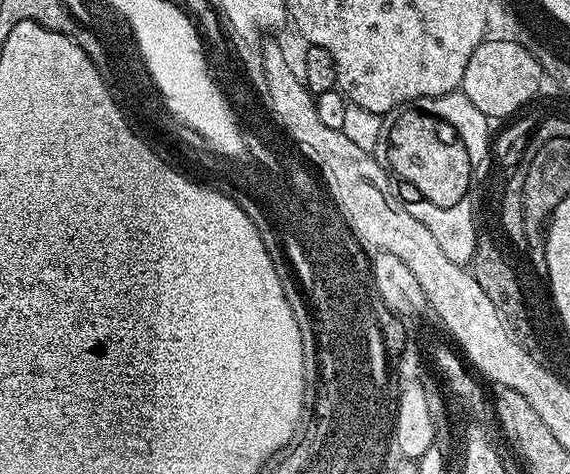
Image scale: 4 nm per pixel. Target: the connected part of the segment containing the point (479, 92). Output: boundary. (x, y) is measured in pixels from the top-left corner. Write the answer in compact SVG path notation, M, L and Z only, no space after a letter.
M487 39L476 47L476 51L472 51L472 59L468 59L468 67L464 67L460 91L486 118L509 118L510 109L534 92L538 69L534 65L534 56L523 50L519 43Z

